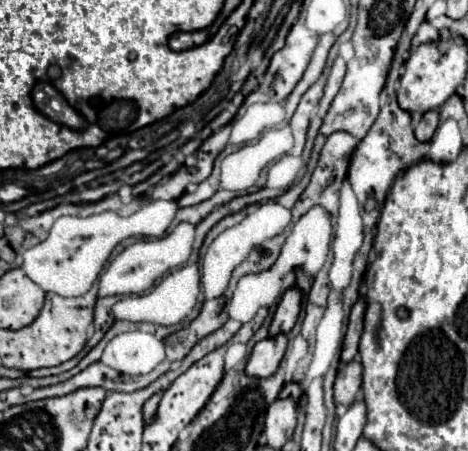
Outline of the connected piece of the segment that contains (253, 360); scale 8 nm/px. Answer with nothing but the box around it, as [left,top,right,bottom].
[245,334,287,378]

